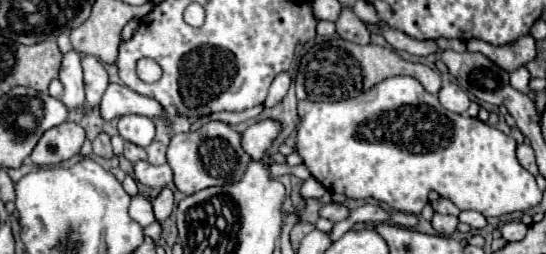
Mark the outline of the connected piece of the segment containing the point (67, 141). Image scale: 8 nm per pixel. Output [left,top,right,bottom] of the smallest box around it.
[30,123,86,167]

